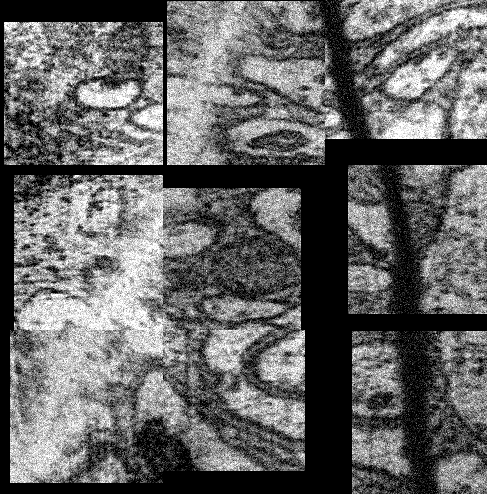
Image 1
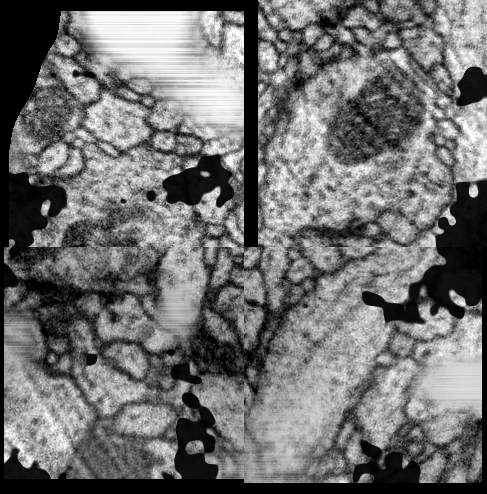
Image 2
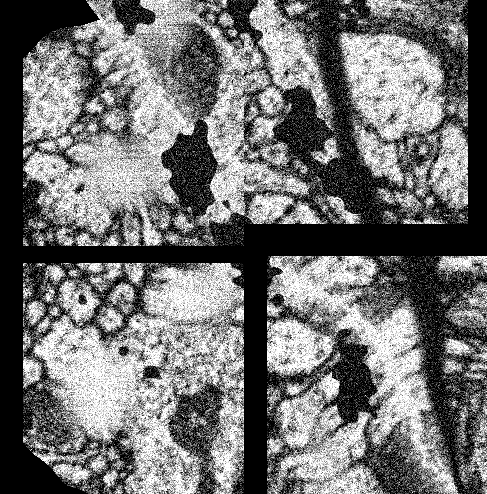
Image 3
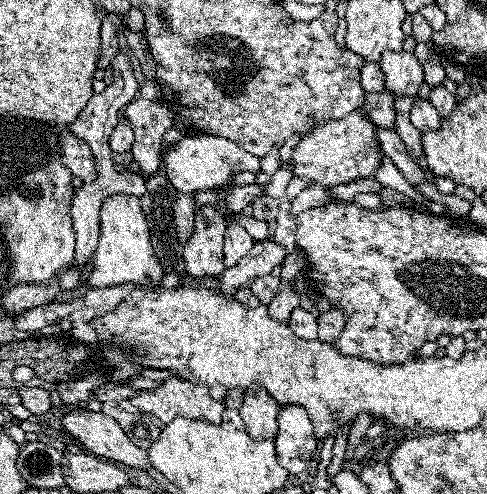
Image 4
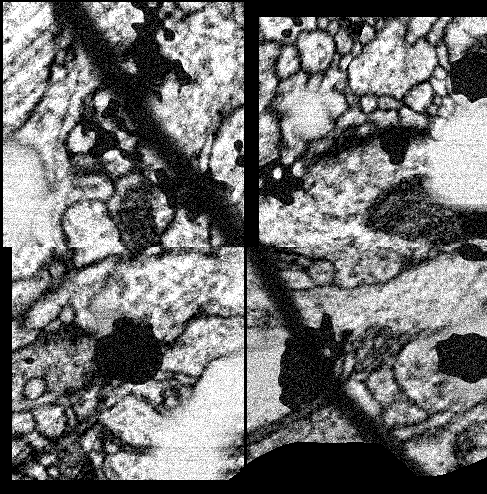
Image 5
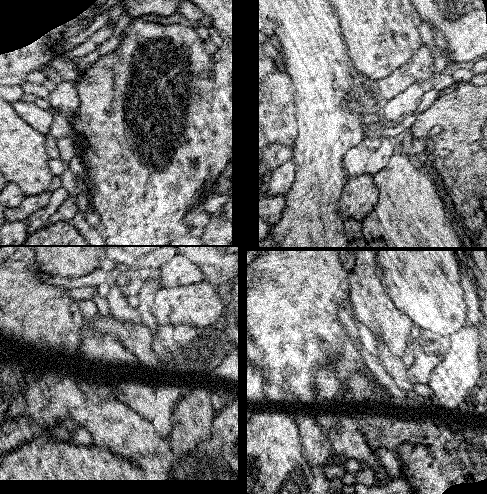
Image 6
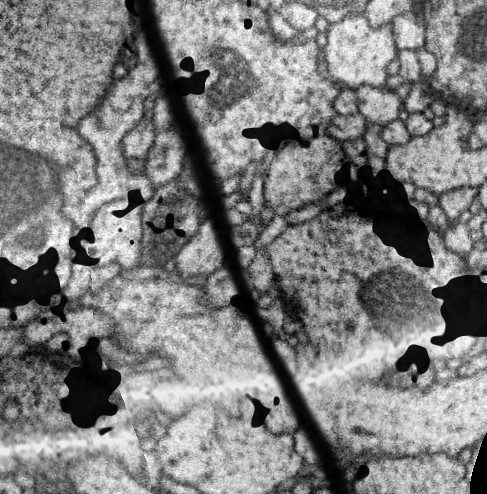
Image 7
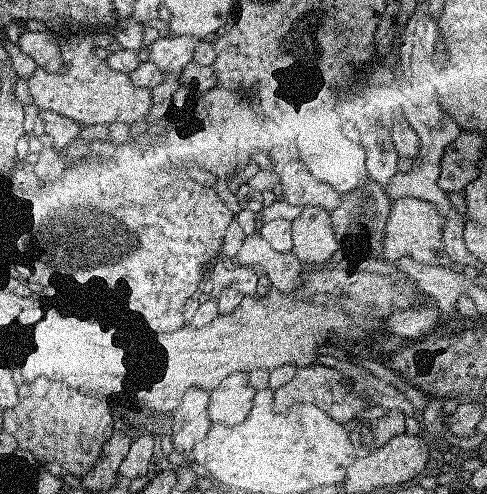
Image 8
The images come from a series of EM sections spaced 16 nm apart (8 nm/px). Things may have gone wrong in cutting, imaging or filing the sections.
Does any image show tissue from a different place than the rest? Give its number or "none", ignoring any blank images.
1

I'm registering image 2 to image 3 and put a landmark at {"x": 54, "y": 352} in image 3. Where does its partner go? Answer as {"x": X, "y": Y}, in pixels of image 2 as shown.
{"x": 111, "y": 109}

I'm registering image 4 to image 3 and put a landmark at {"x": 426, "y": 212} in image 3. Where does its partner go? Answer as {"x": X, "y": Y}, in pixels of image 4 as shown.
{"x": 90, "y": 397}

